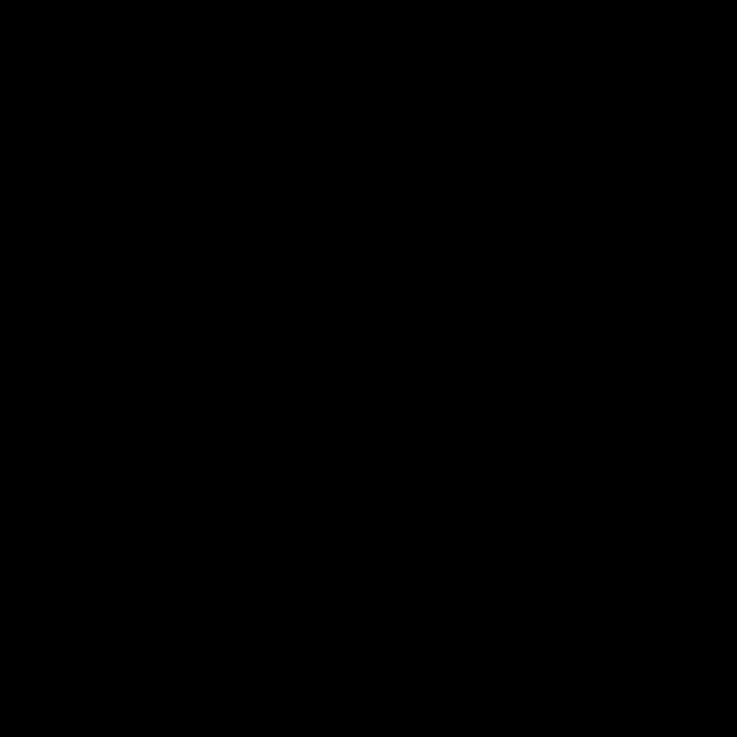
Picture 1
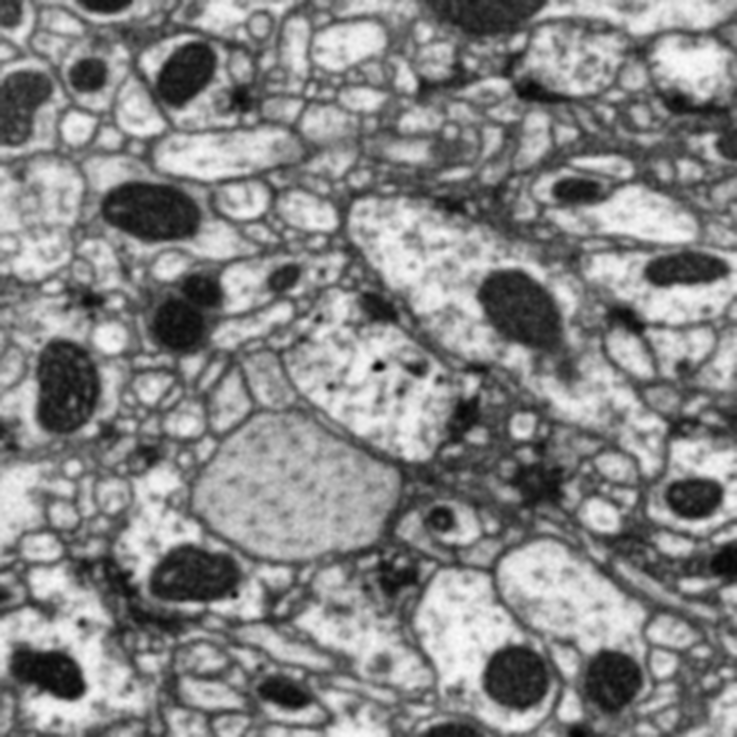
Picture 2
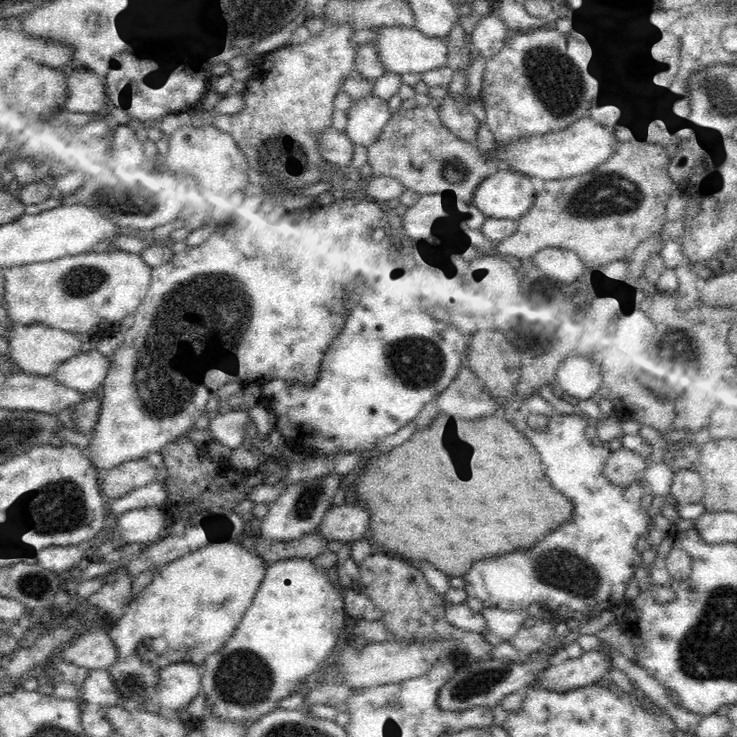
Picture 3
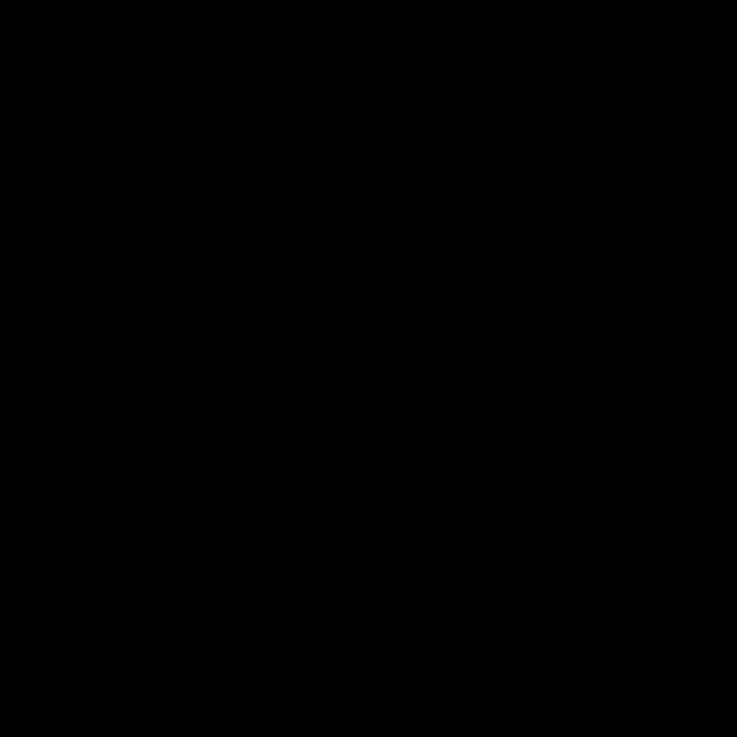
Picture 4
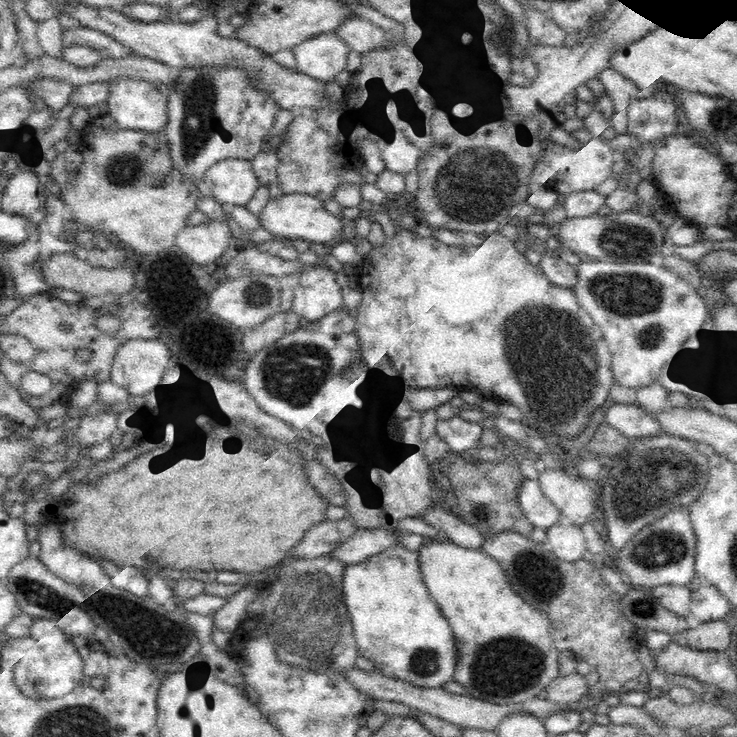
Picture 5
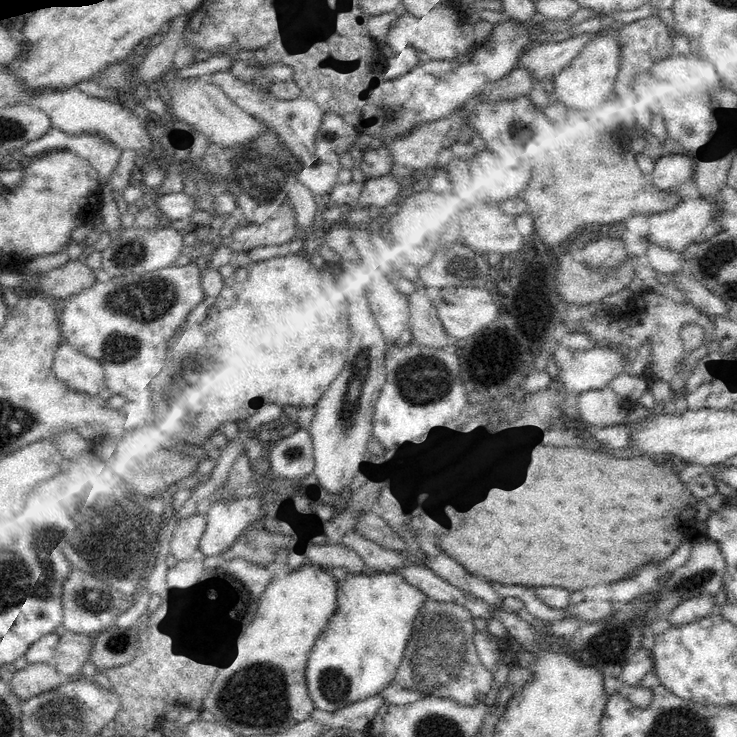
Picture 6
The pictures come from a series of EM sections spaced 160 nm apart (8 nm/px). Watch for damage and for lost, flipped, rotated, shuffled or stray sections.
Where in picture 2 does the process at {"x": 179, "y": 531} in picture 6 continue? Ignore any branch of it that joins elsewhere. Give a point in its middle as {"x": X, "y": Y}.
{"x": 614, "y": 466}

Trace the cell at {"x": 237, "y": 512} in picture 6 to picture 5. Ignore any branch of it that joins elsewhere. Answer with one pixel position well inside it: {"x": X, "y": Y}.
{"x": 531, "y": 502}

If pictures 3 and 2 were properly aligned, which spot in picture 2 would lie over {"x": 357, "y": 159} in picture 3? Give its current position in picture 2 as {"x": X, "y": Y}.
{"x": 375, "y": 155}

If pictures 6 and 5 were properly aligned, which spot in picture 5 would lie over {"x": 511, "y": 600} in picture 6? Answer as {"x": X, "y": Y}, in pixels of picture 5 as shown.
{"x": 234, "y": 586}

